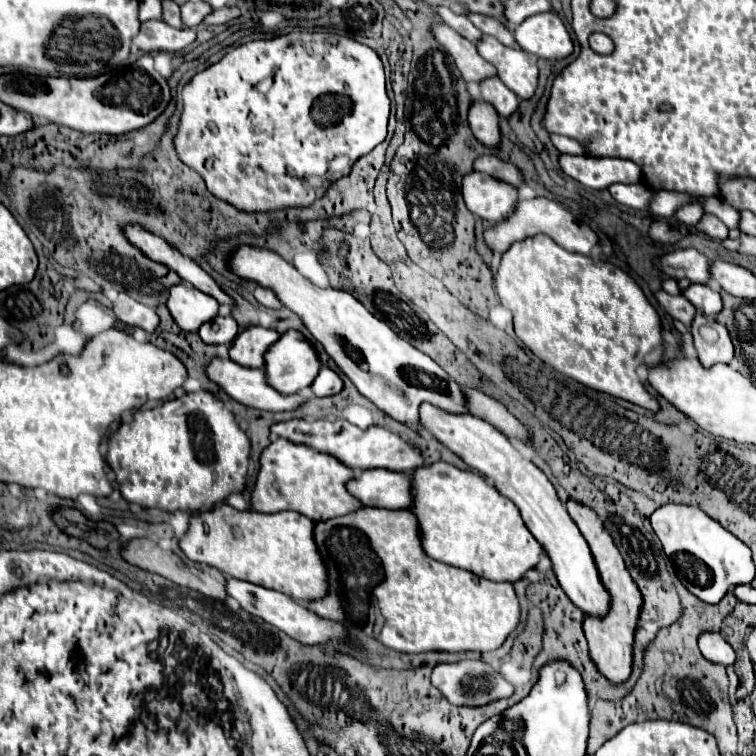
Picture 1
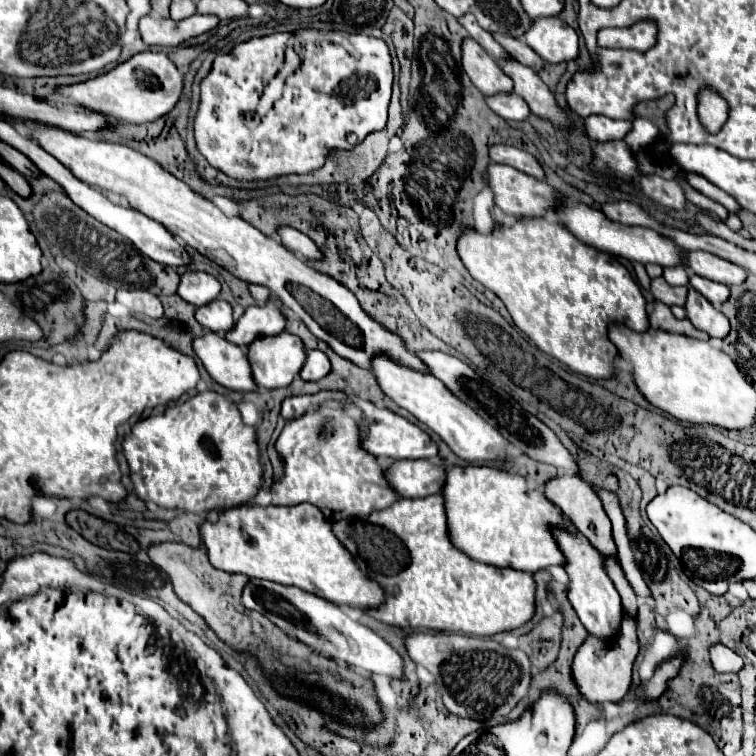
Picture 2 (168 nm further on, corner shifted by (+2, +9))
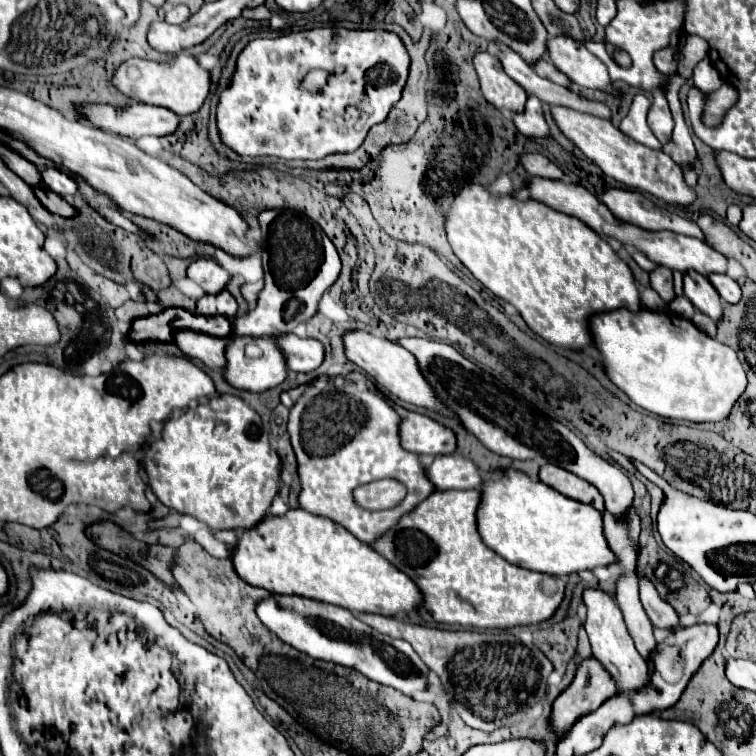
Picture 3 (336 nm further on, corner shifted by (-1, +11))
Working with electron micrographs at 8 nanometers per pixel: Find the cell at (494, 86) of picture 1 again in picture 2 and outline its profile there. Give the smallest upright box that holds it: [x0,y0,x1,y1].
[485,94,529,120]

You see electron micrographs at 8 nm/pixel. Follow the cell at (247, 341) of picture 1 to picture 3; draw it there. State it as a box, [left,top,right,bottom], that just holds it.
[234,208,340,336]

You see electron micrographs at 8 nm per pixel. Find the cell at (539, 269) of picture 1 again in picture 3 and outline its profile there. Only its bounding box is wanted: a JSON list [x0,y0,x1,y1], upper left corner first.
[446,184,640,350]

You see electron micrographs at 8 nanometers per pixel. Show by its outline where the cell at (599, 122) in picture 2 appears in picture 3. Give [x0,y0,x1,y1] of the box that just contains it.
[620,94,662,148]

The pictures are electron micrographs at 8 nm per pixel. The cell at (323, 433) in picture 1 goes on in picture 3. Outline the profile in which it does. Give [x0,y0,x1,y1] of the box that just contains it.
[396,406,456,454]

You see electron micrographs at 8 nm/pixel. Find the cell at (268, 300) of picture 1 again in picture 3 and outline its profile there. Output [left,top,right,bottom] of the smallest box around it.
[240,282,264,310]

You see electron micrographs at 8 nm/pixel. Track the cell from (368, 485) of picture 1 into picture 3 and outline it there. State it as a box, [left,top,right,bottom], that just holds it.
[426,454,482,490]

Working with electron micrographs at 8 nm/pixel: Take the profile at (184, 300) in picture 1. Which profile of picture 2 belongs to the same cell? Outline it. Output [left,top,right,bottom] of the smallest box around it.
[177,272,221,308]

